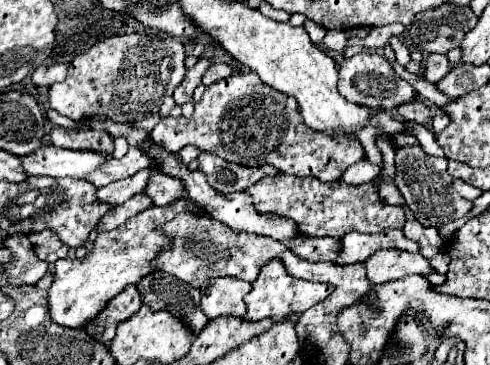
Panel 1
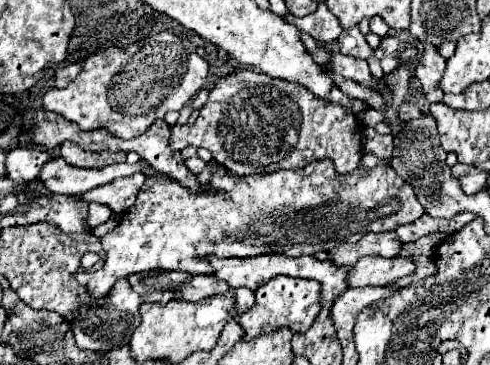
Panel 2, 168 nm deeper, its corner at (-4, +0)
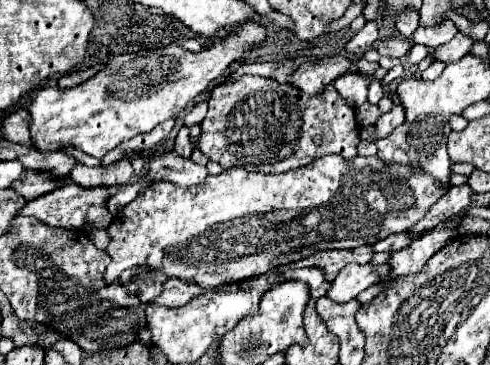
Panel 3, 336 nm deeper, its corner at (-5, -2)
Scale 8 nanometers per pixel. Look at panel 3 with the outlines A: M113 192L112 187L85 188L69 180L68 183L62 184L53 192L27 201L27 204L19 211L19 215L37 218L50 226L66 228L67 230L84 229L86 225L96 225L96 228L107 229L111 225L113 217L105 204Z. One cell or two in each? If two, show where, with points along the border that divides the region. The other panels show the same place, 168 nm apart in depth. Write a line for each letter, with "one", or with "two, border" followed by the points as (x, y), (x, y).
A: two, border (105, 206), (92, 206), (87, 211), (85, 217), (86, 224)

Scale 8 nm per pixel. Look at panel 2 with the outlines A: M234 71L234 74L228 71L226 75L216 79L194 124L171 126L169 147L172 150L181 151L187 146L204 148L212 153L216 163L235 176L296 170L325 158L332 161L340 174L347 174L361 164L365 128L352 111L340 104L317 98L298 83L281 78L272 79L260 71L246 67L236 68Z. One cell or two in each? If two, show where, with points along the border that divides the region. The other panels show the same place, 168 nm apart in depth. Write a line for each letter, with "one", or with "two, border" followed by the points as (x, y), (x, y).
A: one

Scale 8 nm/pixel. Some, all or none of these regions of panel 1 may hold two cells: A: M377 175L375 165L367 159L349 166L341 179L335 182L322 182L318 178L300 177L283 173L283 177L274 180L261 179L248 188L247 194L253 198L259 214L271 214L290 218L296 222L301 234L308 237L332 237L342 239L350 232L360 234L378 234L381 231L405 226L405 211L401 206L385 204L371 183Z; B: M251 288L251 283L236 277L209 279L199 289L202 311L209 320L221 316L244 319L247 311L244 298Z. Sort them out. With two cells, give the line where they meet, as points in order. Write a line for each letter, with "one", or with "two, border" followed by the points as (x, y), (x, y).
A: two, border (341, 179), (351, 185), (370, 183)
B: one

